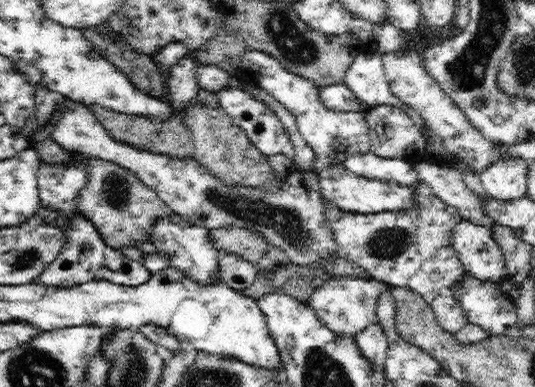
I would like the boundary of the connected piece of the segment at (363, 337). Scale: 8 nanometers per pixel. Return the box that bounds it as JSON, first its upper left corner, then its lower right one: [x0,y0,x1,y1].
[355,322,390,366]

